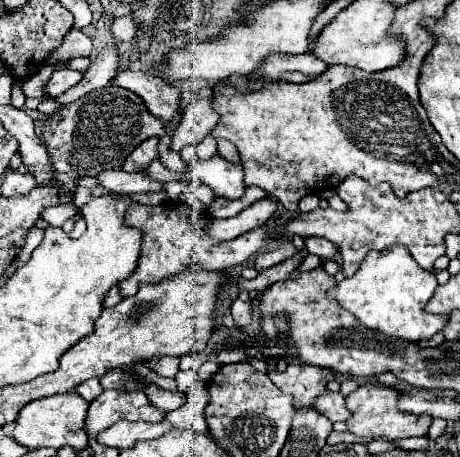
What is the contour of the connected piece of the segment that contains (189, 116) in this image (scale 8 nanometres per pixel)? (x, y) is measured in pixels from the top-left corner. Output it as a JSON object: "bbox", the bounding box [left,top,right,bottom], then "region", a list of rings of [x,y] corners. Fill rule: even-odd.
{"bbox":[171,96,219,152],"region":[[[211,96],[197,100],[183,114],[179,128],[173,134],[171,148],[179,152],[181,148],[185,148],[189,144],[197,144],[199,140],[203,140],[203,136],[207,136],[213,130],[213,126],[217,122],[219,122],[219,114],[215,112],[215,108],[211,104]]]}

